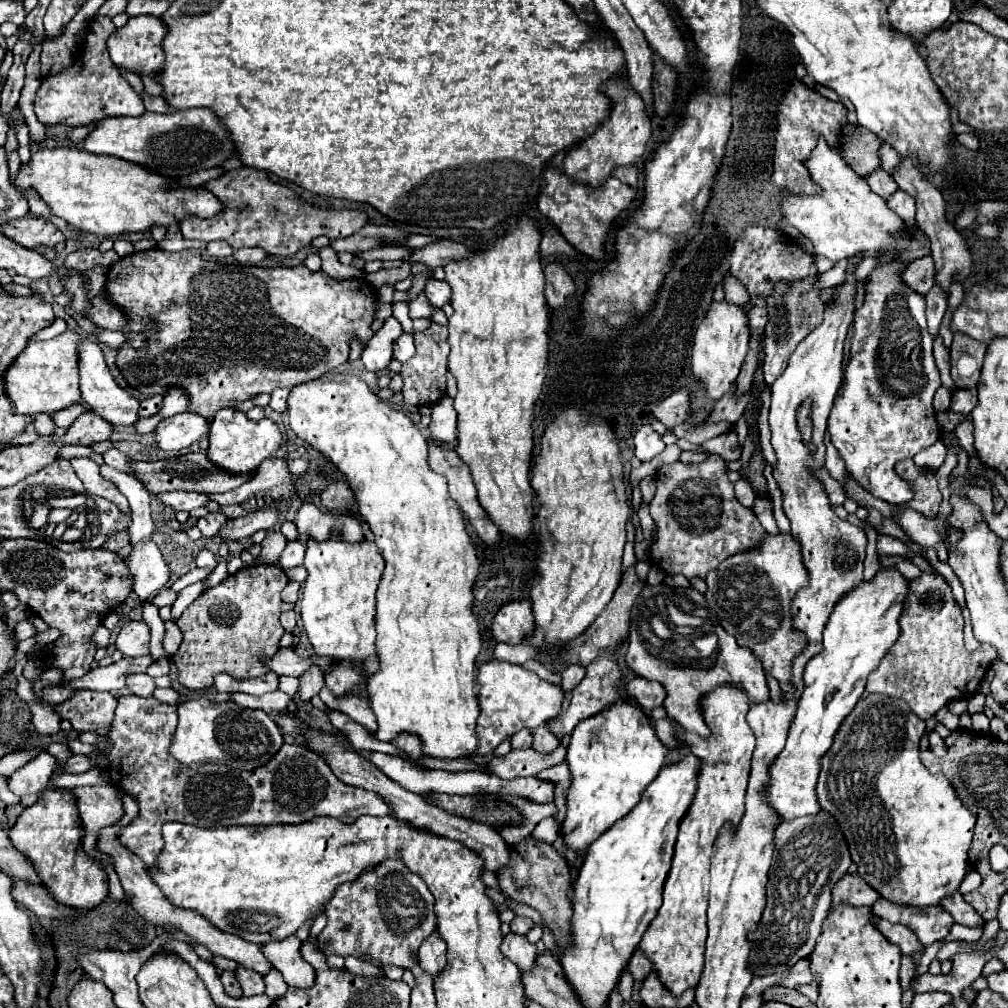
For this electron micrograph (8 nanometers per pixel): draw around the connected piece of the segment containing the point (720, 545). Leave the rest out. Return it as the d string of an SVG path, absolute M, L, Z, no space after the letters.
M709 455L697 465L675 461L657 471L657 493L649 503L651 517L657 525L657 535L649 549L653 567L669 575L681 573L687 579L705 579L705 575L729 555L751 551L761 545L765 529L753 509L737 501L725 469L725 461L719 455Z

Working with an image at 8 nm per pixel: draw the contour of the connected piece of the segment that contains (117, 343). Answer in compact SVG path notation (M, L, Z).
M99 329L99 341L109 345L109 347L121 347L125 343L125 335L119 331L107 331L107 329Z

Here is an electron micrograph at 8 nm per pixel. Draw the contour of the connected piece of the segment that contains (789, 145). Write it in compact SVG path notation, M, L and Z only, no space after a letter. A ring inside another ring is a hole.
M795 81L787 95L781 99L777 111L777 133L775 133L775 171L773 181L779 189L797 193L797 195L817 195L821 187L809 179L809 171L805 161L809 159L811 151L819 137L823 137L835 151L841 153L841 127L847 119L847 109L843 103L835 103L819 93L805 87L801 81Z

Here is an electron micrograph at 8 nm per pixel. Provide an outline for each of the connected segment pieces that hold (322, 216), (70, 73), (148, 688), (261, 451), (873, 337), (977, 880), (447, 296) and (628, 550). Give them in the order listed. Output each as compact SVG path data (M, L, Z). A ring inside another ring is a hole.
M251 167L227 171L219 179L205 183L205 187L223 201L225 211L213 219L185 217L179 223L179 229L185 239L199 239L199 241L223 239L233 249L261 247L269 255L293 255L301 247L307 247L319 235L327 235L329 239L349 237L369 221L367 213L359 209L335 211L335 209L313 207L305 203L289 187L271 181L265 171Z
M97 15L85 37L85 45L79 49L77 59L73 65L63 69L61 73L43 77L41 87L35 97L35 113L43 125L87 125L91 121L99 121L105 117L119 117L119 115L141 115L145 113L141 97L133 91L121 71L113 65L107 53L107 37L115 31L111 17Z
M137 673L137 675L127 677L127 689L129 689L129 693L139 695L139 697L151 697L153 691L157 689L157 685L155 685L153 677L149 677L145 673Z
M221 409L213 417L211 429L209 429L209 459L227 469L229 473L247 473L259 467L261 461L267 457L275 455L277 449L281 447L281 431L275 421L271 419L261 419L261 421L251 421L243 411L237 409Z
M893 249L879 253L881 261L869 275L865 303L855 311L855 335L851 339L851 359L845 369L845 387L835 399L827 429L831 433L831 443L837 447L849 473L861 483L861 487L879 499L903 505L913 499L913 485L895 473L895 463L903 457L915 457L919 451L941 439L933 409L933 395L941 381L933 359L933 337L925 321L925 299L905 287L901 281L905 265L893 261L895 255L897 251Z
M971 868L971 870L968 871L963 880L963 883L961 884L959 891L962 895L965 895L966 893L975 890L976 887L982 883L981 875L979 875L979 873L973 869L974 868Z
M427 279L427 285L425 285L425 295L427 299L431 301L433 307L441 309L443 305L451 303L451 287L447 281L437 281L437 279Z
M629 539L629 541L625 543L625 553L623 553L623 567L621 567L621 571L625 573L631 565L635 565L635 561L637 561L637 557L635 557L635 551L633 551L633 541Z

